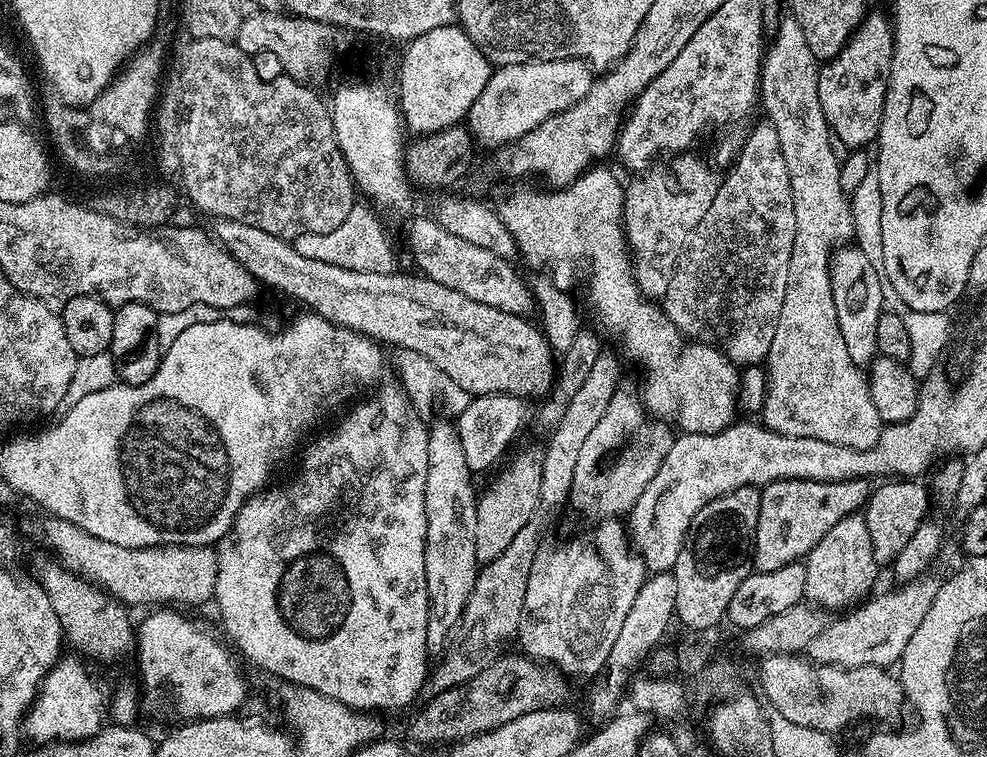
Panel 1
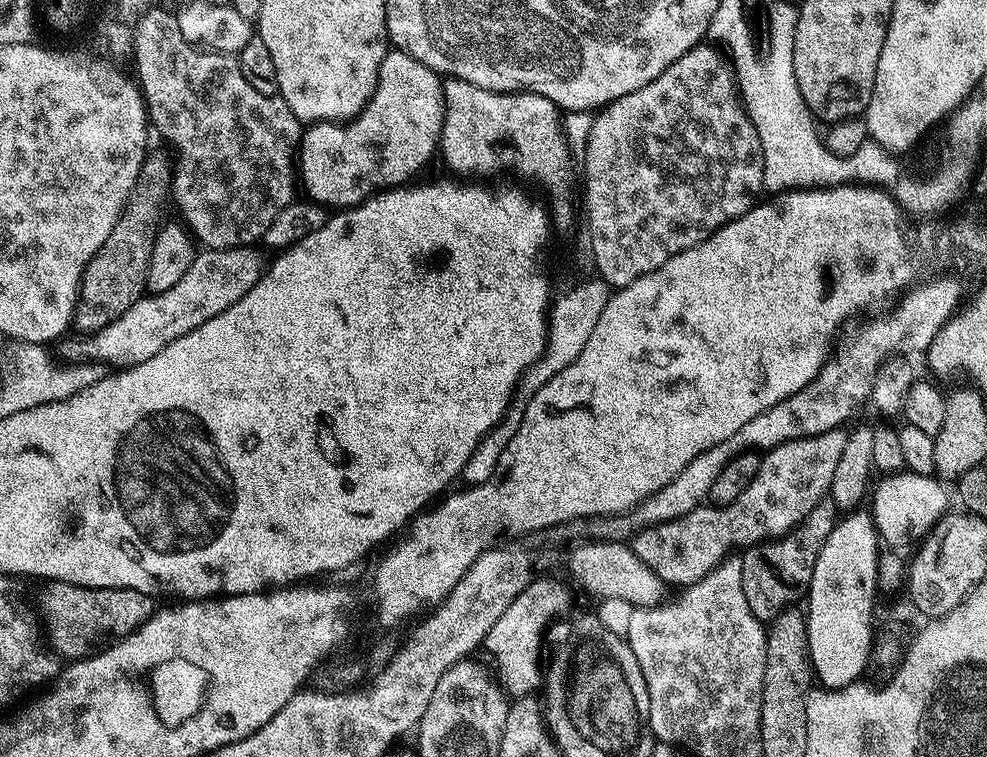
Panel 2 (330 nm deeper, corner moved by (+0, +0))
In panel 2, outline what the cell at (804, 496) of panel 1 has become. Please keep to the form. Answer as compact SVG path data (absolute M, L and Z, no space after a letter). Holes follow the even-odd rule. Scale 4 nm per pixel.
M838 427L826 430L826 434L798 438L777 448L767 449L763 453L754 482L746 486L746 491L738 499L729 504L715 505L708 502L677 520L665 524L649 524L631 537L632 552L665 585L687 586L710 574L733 550L747 550L753 544L762 544L785 536L797 524L803 524L806 514L810 514L810 510L814 510L814 506L818 506L818 502L831 493L834 470L842 459L842 449L846 446L847 437L848 432L843 427Z

